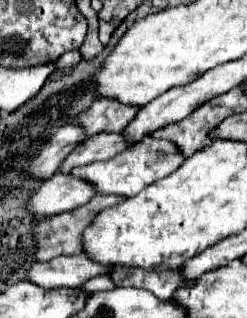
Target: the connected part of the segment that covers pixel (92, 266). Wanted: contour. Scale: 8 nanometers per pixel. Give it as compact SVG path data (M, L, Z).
M85 253L73 257L55 257L49 263L33 263L27 269L25 279L41 285L45 289L59 289L59 287L79 287L91 277L107 275L109 271L91 261Z

